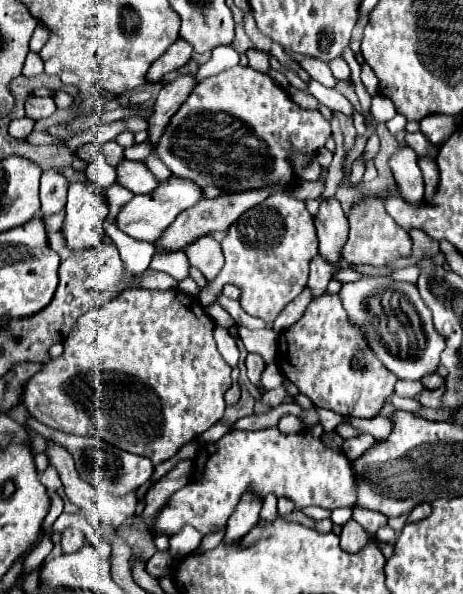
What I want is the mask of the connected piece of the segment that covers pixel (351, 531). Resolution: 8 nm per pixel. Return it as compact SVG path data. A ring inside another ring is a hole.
M349 520L343 526L343 532L341 532L339 538L341 538L341 548L345 552L351 552L351 554L355 554L361 548L365 548L365 544L375 542L377 545L380 545L381 543L376 537L371 536L367 530L363 530L355 520Z

